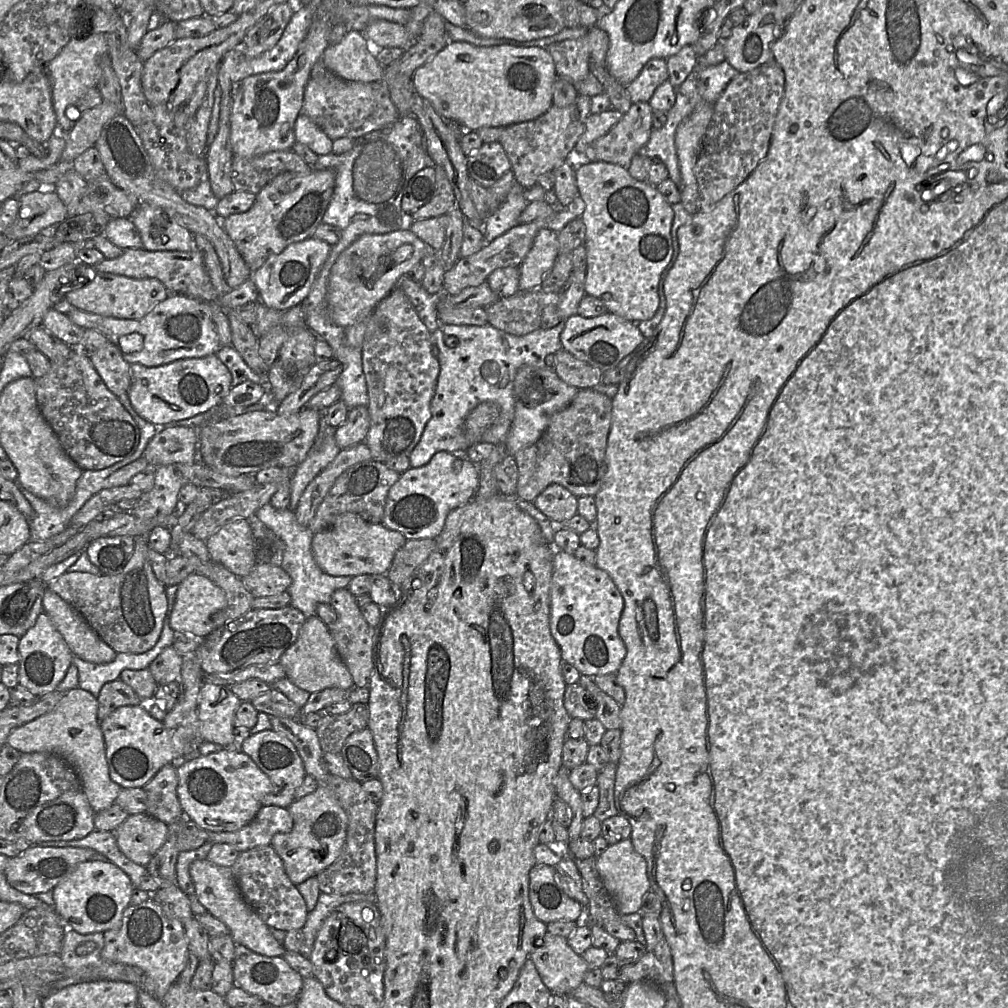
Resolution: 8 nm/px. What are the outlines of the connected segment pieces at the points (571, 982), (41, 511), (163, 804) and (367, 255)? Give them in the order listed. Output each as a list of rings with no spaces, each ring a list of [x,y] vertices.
[[[546,932],[543,945],[531,952],[529,958],[534,963],[545,986],[553,993],[566,995],[580,986],[589,967],[587,962],[577,955],[567,942],[567,938]]]
[[[19,485],[20,491],[31,504],[34,517],[28,521],[29,542],[42,542],[63,532],[75,515],[76,503],[73,499],[62,508],[49,504]]]
[[[172,763],[163,766],[142,788],[147,796],[146,813],[169,825],[183,818],[177,795],[178,777]]]
[[[398,229],[396,231],[385,233],[385,234],[364,234],[355,240],[350,246],[348,246],[344,251],[342,251],[335,261],[334,265],[331,268],[328,282],[328,290],[327,290],[327,302],[328,302],[328,310],[329,310],[329,318],[338,326],[348,327],[354,325],[357,322],[363,320],[367,315],[369,315],[375,308],[375,306],[385,298],[394,287],[398,285],[398,281],[401,276],[404,276],[413,266],[422,261],[422,259],[428,253],[434,253],[435,250],[418,238],[413,232],[409,229]]]

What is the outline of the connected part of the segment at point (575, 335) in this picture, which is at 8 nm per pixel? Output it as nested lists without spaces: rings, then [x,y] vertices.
[[[607,312],[596,317],[572,315],[564,321],[564,329],[560,335],[562,348],[576,358],[606,371],[617,367],[623,358],[644,346],[646,339],[637,325],[616,314]]]

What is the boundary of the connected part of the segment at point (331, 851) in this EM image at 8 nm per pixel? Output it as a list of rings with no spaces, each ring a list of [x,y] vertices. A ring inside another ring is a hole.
[[[319,783],[313,793],[295,799],[287,809],[293,819],[292,831],[275,834],[270,845],[281,858],[288,878],[296,886],[316,877],[335,862],[344,847],[348,818],[333,792]]]

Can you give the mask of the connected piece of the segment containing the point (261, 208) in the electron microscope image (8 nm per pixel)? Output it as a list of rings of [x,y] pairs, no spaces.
[[[315,170],[307,174],[281,173],[256,194],[255,203],[246,212],[233,214],[220,223],[253,273],[271,256],[292,243],[312,237],[322,222],[335,186],[333,170]]]

